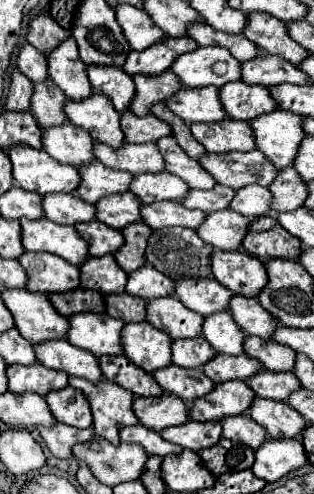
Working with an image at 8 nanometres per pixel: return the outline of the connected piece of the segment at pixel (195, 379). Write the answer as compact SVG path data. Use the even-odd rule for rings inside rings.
M171 364L165 370L157 370L153 378L165 392L181 398L185 404L191 404L195 398L201 398L215 388L215 384L199 368L187 370Z

